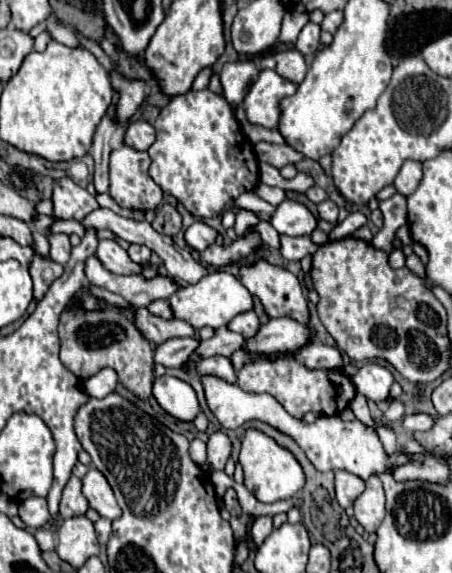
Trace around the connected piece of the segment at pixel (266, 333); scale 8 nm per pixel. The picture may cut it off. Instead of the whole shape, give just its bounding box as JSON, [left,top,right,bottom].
[243,317,311,353]

